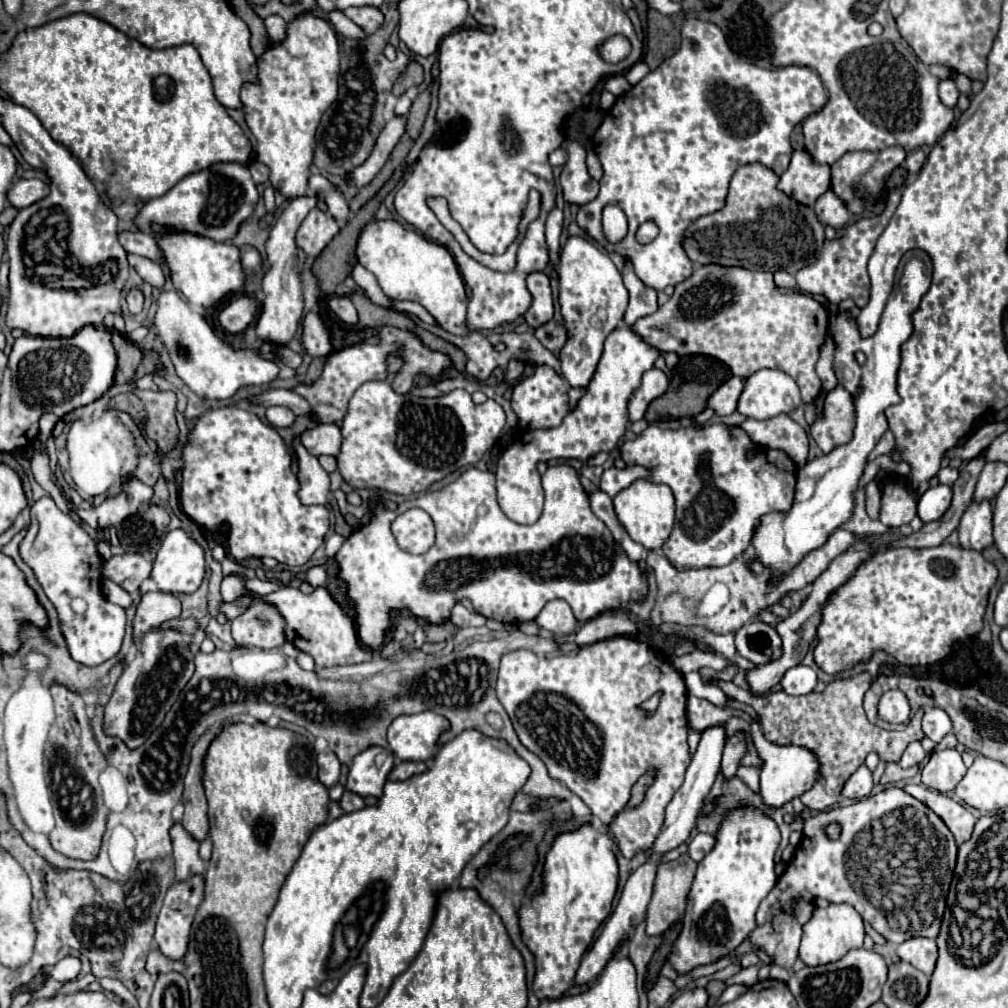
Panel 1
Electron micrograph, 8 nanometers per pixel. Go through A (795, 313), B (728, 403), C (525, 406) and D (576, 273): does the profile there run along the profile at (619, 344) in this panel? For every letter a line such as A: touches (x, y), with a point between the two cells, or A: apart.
A: touches (646, 340)
B: apart
C: touches (547, 428)
D: touches (602, 352)

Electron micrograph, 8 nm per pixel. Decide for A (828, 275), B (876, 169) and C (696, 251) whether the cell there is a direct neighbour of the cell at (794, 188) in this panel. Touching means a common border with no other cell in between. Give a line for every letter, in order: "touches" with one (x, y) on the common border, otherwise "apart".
A: apart
B: touches (830, 175)
C: touches (791, 195)

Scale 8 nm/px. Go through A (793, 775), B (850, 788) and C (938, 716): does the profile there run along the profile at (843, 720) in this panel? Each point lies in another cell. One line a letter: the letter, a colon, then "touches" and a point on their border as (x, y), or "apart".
A: touches (787, 745)
B: touches (849, 777)
C: touches (921, 723)

